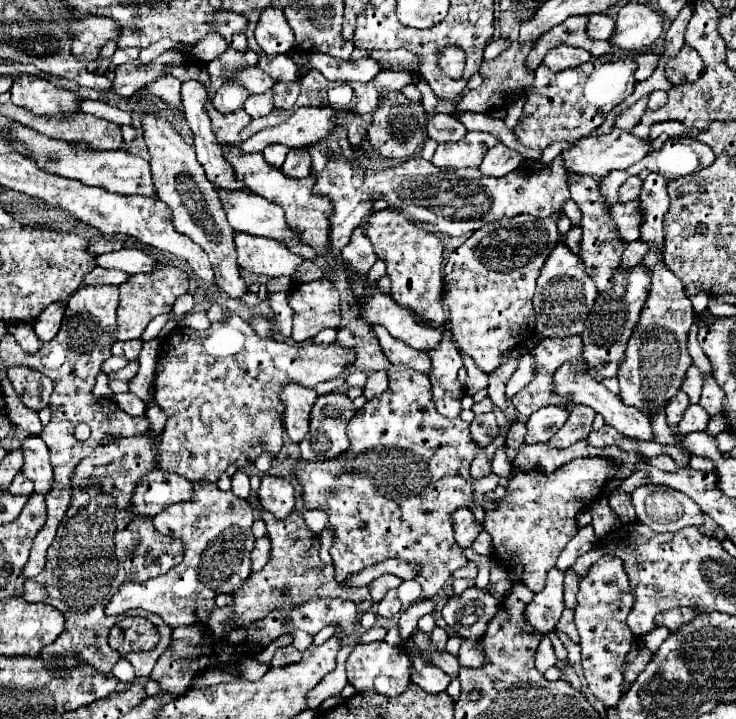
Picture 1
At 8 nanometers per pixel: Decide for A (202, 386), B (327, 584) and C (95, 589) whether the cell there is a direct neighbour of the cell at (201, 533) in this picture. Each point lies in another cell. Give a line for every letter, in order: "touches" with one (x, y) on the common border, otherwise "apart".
A: touches (205, 481)
B: touches (242, 583)
C: touches (152, 577)

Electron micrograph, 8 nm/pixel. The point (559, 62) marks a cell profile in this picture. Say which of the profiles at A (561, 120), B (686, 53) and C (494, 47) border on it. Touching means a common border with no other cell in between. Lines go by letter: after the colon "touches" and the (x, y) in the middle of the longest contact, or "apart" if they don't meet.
A: touches (565, 69)
B: apart
C: apart

